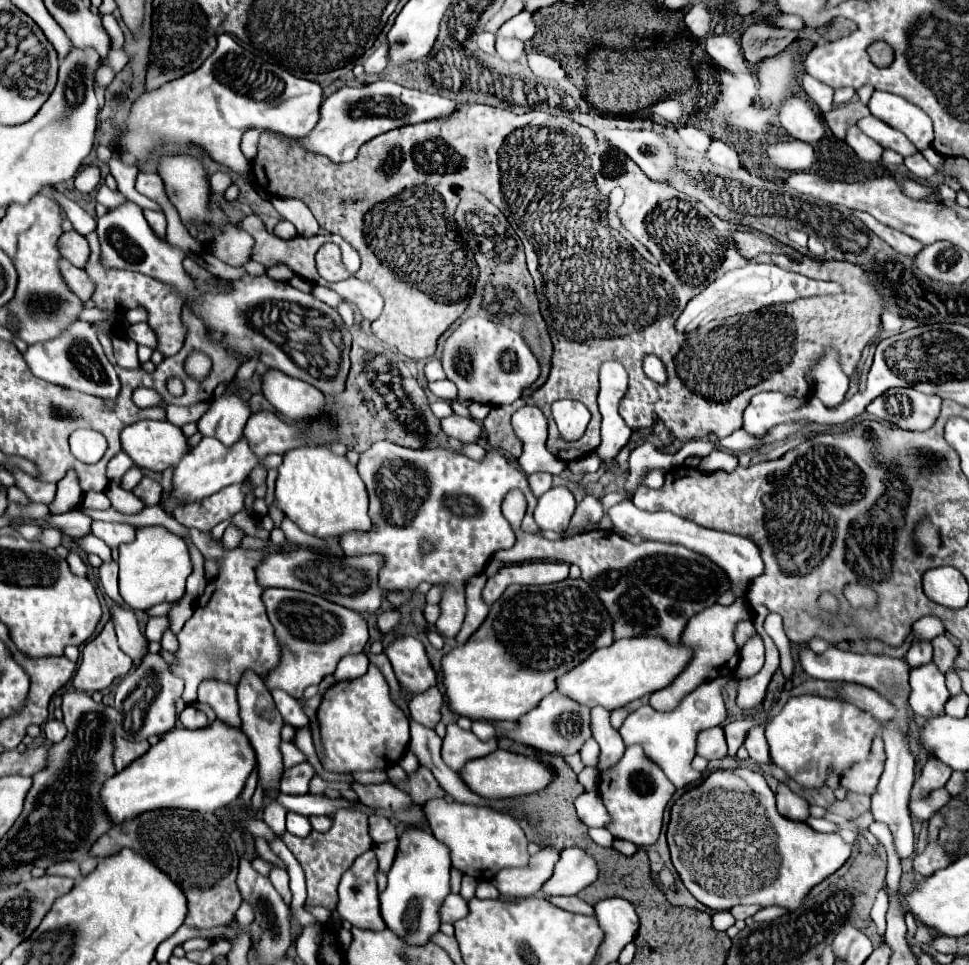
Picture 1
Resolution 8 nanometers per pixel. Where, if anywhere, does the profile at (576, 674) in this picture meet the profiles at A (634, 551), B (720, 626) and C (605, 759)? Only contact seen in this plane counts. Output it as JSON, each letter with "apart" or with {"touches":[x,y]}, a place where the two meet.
{"A":{"touches":[651,634]},"B":{"touches":[682,668]},"C":{"touches":[602,707]}}

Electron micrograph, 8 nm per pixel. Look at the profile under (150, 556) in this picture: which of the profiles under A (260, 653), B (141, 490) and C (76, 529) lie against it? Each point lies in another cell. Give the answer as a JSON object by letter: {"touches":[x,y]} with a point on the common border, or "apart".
{"A":{"touches":[162,526]},"B":"apart","C":"apart"}

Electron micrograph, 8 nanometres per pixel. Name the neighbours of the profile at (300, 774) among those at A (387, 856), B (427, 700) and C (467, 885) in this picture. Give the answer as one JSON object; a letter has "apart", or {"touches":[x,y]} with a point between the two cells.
{"A":"apart","B":"apart","C":"apart"}

